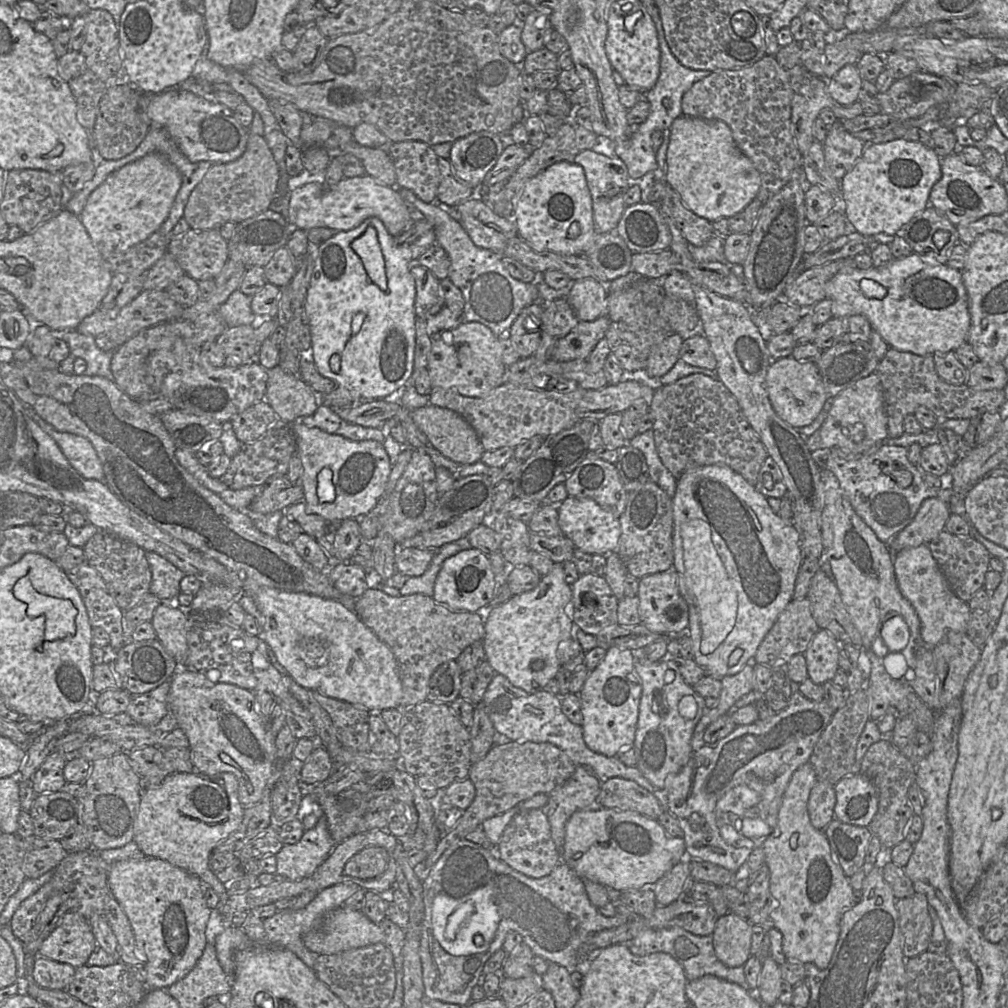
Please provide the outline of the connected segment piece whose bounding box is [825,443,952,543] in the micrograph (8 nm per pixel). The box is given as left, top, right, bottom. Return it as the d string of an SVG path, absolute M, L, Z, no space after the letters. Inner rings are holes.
M886 443L870 455L859 456L850 461L841 459L838 455L829 454L825 468L838 479L842 494L848 499L855 513L869 526L878 539L884 543L904 529L915 517L923 501L936 497L949 505L952 497L951 488L930 488L926 485L923 475L917 466L907 457L907 448ZM883 463L903 466L912 475L912 482L906 488L900 487L890 476L883 473Z

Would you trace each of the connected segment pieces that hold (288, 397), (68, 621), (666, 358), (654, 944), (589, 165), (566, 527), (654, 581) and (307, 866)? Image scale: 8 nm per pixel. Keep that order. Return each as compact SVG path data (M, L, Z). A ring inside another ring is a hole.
M278 365L268 370L265 400L287 423L312 415L320 406L320 396L299 375L286 373Z
M28 575L15 583L13 594L27 604L28 617L45 616L45 640L53 641L75 635L78 610L70 600L40 594L32 586Z
M672 333L663 341L653 346L647 359L647 373L651 378L665 375L680 358L683 339L677 333Z
M680 927L645 929L632 940L621 944L627 947L634 944L645 950L646 954L664 952L671 955L684 969L688 981L696 980L705 975L713 975L728 982L738 984L749 993L754 994L755 990L751 990L746 981L743 967L728 967L717 958L712 935L698 936Z
M592 149L577 154L573 163L582 166L584 169L587 186L592 198L596 230L600 233L606 233L615 229L626 208L625 193L631 184L635 184L631 183L626 165L619 157L608 157Z
M568 496L558 507L558 524L564 536L588 554L610 555L616 552L621 528L619 518L590 498Z
M674 568L639 579L641 624L654 633L682 632L689 626L689 607L679 592Z
M322 814L315 826L306 830L297 843L283 845L274 855L275 873L290 881L306 878L324 862L335 845L327 828L326 817Z

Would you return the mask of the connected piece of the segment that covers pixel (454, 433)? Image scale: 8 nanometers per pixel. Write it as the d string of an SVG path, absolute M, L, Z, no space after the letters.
M430 403L409 413L416 426L444 457L463 465L474 464L481 460L485 449L473 427L458 413Z

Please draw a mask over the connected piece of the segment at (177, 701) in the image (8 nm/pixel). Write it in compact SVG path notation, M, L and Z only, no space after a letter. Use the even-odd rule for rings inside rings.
M179 668L170 680L168 710L175 715L177 727L183 730L188 739L194 769L208 776L221 772L232 773L238 782L240 804L246 808L258 802L272 773L276 758L276 736L269 730L269 721L260 714L253 691L234 684L213 682L201 671Z

